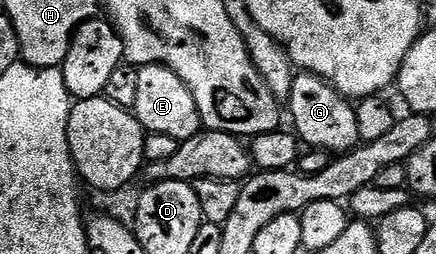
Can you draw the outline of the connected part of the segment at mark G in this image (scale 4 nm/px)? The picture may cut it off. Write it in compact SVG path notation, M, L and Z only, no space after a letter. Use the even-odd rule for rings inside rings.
M307 73L297 74L293 78L292 92L286 101L286 111L287 107L292 114L292 123L296 126L295 134L305 144L308 142L309 148L329 151L333 156L339 157L361 146L355 106L322 77Z

